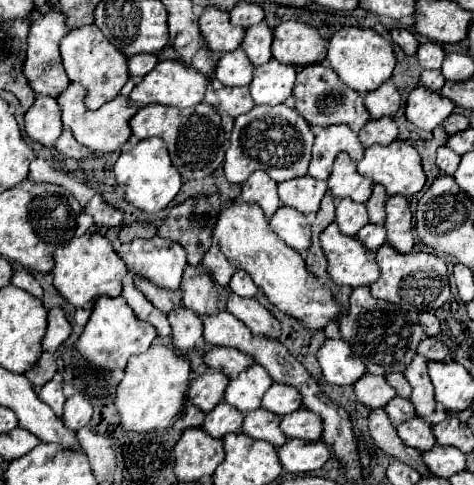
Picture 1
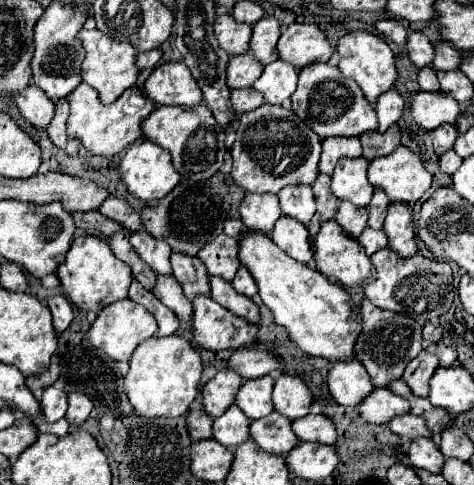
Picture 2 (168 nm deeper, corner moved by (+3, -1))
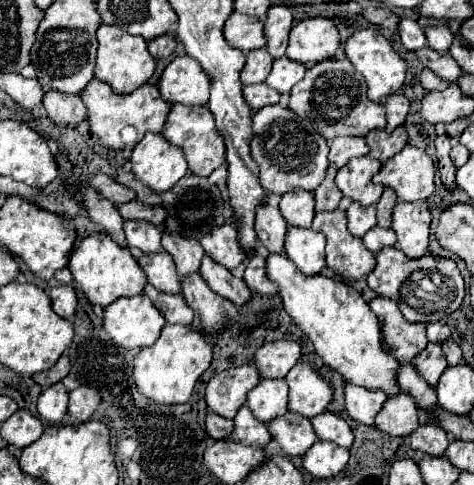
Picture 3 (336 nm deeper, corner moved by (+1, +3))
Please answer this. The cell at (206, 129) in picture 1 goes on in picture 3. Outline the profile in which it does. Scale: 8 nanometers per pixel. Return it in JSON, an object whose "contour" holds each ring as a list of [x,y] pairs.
{"contour":[[[173,104],[169,120],[165,124],[163,136],[167,142],[183,148],[187,162],[189,162],[189,172],[197,176],[209,176],[215,168],[225,164],[225,144],[221,132],[215,128],[213,114],[209,112],[207,106],[183,106],[183,104]]]}

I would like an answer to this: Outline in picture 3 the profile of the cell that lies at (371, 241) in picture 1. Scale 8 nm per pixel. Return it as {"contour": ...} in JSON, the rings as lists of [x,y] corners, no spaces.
{"contour":[[[375,226],[375,228],[371,228],[371,232],[369,234],[365,234],[363,236],[363,242],[365,242],[365,246],[371,250],[371,252],[379,252],[381,248],[385,248],[385,246],[395,246],[395,232],[389,228],[379,228],[379,226]]]}

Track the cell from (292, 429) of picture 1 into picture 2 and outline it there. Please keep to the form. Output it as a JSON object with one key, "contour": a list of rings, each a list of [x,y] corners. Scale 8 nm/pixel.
{"contour":[[[307,414],[303,418],[297,418],[291,422],[291,430],[299,440],[309,442],[323,442],[323,444],[335,444],[337,432],[333,422],[323,414]]]}

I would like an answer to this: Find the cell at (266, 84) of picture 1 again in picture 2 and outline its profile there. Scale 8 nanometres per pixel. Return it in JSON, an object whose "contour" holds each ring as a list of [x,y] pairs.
{"contour":[[[275,60],[263,68],[263,74],[255,80],[253,88],[263,94],[267,104],[279,106],[297,88],[297,68],[285,60]]]}

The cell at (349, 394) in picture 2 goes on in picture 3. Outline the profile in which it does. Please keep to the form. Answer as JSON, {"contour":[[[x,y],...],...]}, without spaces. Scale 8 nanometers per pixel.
{"contour":[[[353,384],[345,386],[347,412],[353,420],[357,420],[365,426],[375,426],[375,416],[377,416],[377,412],[381,412],[385,400],[387,400],[387,396],[381,390],[373,392],[369,388],[353,386]]]}

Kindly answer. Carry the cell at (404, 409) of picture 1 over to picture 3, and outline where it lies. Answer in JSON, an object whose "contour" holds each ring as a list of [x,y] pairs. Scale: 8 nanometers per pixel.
{"contour":[[[421,424],[411,436],[409,446],[429,456],[443,456],[445,448],[449,446],[447,434],[437,424]]]}

